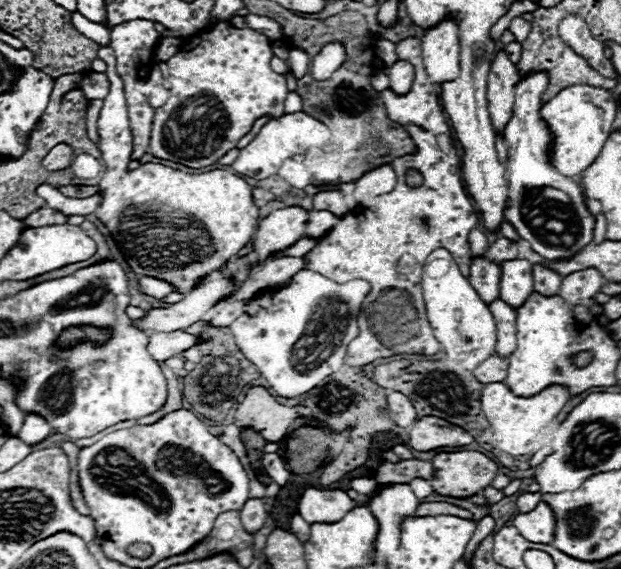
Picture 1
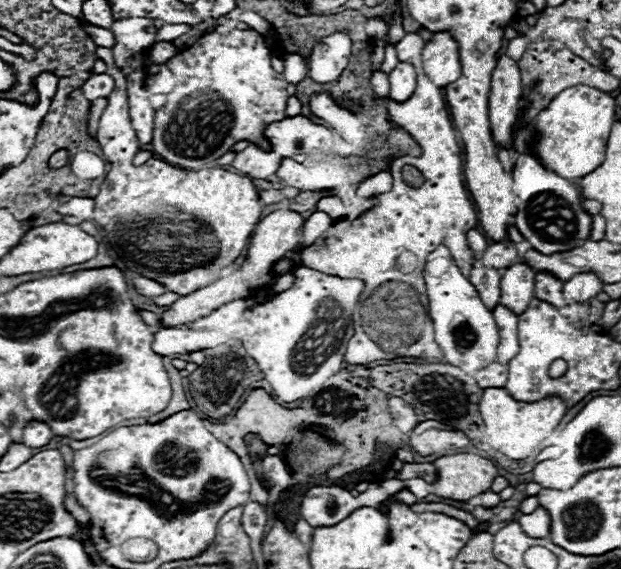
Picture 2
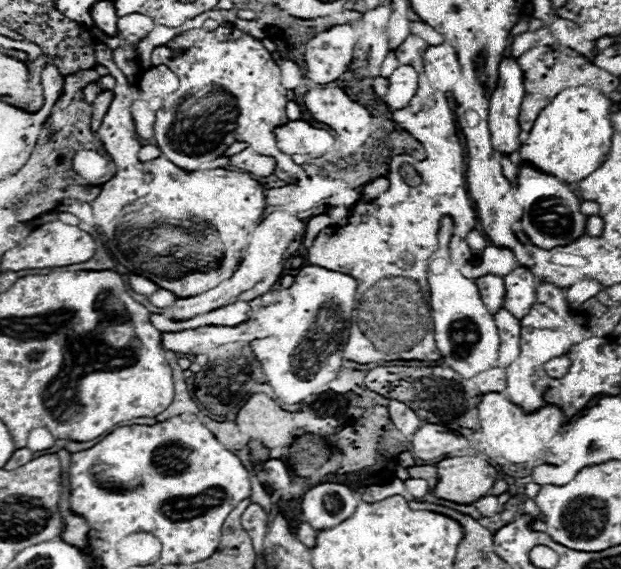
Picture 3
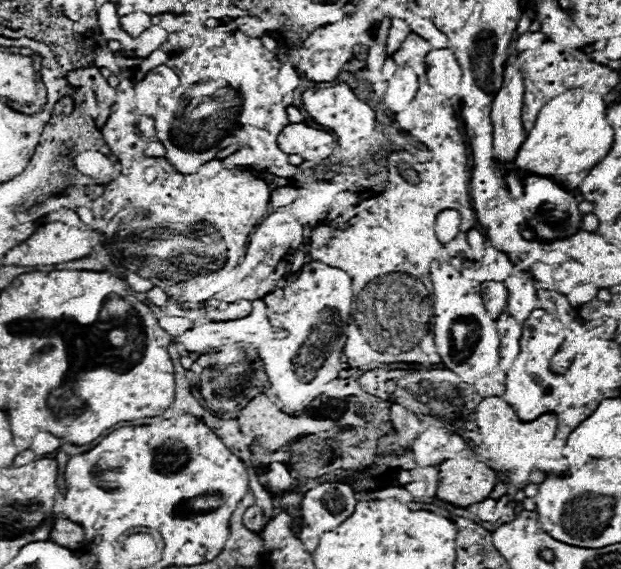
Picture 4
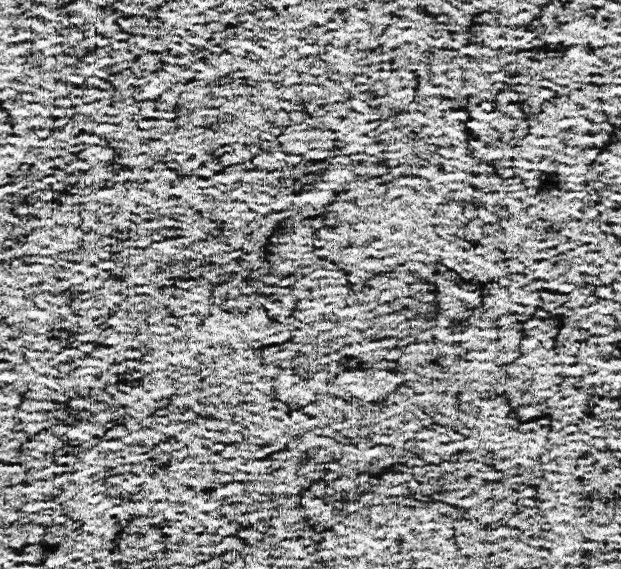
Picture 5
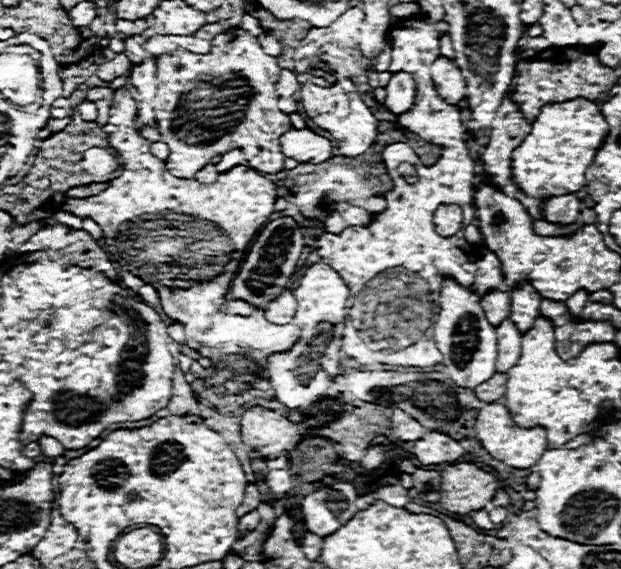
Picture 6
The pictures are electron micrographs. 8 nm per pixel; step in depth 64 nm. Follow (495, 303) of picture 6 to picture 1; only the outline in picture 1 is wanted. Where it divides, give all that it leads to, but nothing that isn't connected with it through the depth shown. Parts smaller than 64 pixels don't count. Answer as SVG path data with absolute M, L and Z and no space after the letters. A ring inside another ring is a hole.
M474 258L470 264L470 284L478 288L478 294L486 304L498 300L498 284L500 284L500 266L488 262L486 258Z

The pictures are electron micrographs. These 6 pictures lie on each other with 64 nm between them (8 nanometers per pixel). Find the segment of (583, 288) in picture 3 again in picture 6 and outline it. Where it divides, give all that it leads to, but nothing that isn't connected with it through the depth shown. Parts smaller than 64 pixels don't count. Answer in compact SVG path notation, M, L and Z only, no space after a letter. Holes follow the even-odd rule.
M576 292L570 300L566 300L566 308L572 316L580 316L582 314L582 308L586 306L588 302L588 294L586 292Z

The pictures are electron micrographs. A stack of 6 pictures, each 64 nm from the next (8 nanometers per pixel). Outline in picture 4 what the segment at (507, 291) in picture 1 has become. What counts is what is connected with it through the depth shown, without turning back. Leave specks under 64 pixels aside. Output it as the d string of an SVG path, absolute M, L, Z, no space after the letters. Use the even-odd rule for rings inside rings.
M514 272L506 280L508 302L506 312L510 312L516 320L526 320L530 312L536 308L536 286L530 272Z

